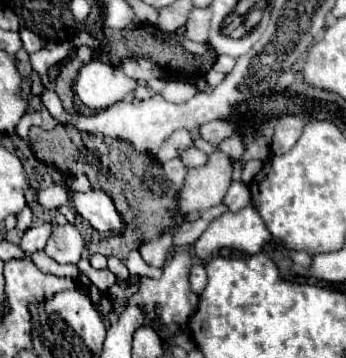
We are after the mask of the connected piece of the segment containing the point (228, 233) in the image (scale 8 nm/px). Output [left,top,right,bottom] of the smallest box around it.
[195,206,273,260]

